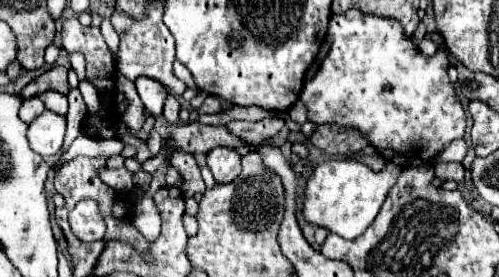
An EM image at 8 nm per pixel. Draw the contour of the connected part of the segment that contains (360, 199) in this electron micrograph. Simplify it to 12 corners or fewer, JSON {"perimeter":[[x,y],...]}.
{"perimeter":[[325,160],[305,184],[303,218],[345,240],[373,222],[399,174]]}

